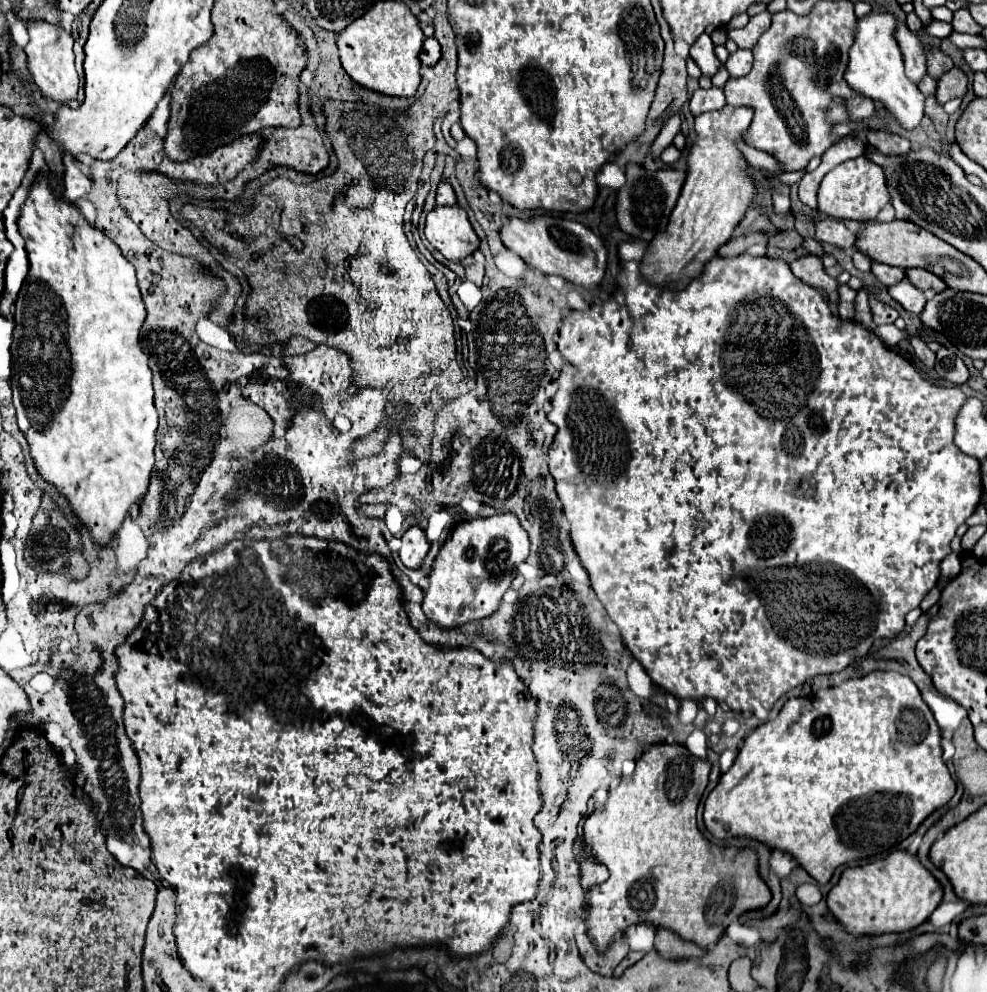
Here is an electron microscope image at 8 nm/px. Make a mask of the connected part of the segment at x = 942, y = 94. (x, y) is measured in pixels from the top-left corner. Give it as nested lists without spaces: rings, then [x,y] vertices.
[[[950,69],[944,77],[938,79],[938,91],[936,91],[938,103],[946,103],[956,97],[962,99],[966,93],[968,93],[968,77],[964,71]]]

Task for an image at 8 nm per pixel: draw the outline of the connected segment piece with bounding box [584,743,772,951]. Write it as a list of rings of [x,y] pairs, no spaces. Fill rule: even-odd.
[[[654,743],[636,761],[634,773],[608,791],[604,807],[588,815],[584,839],[596,859],[610,871],[608,881],[588,893],[590,915],[586,927],[598,951],[604,951],[616,935],[622,935],[626,927],[640,921],[652,921],[656,927],[668,927],[700,947],[710,947],[736,917],[770,901],[772,893],[758,871],[758,853],[752,847],[712,845],[698,829],[696,811],[708,785],[710,769],[708,759],[694,757],[680,743]]]

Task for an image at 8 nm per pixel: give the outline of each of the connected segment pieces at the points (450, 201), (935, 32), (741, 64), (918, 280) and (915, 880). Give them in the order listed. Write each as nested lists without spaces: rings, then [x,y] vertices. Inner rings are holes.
[[[448,183],[438,185],[438,195],[436,195],[436,205],[446,207],[446,205],[456,205],[456,195]]]
[[[933,19],[932,22],[924,28],[924,31],[927,34],[943,39],[950,35],[953,31],[953,27],[950,23]]]
[[[738,49],[736,53],[732,53],[728,57],[728,61],[724,63],[724,67],[728,69],[730,77],[748,75],[750,69],[752,69],[752,51],[750,49]]]
[[[906,269],[906,277],[910,279],[910,283],[912,283],[914,287],[922,289],[922,291],[928,293],[928,295],[940,293],[942,289],[946,289],[946,283],[944,283],[938,275],[930,273],[930,271],[926,271],[926,269]]]
[[[904,849],[892,851],[888,857],[848,867],[836,887],[828,893],[830,913],[854,935],[900,933],[926,921],[942,901],[944,889],[940,881],[920,863],[916,853]]]

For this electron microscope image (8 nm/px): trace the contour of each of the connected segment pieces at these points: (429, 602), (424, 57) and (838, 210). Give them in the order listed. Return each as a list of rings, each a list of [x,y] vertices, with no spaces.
[[[514,513],[458,523],[458,527],[450,533],[450,539],[446,539],[440,547],[428,575],[430,587],[422,603],[426,617],[440,627],[452,629],[472,619],[492,615],[498,609],[502,595],[508,591],[516,567],[528,557],[528,551],[528,533]]]
[[[434,37],[424,39],[424,49],[422,49],[422,53],[420,53],[420,61],[422,61],[422,65],[426,65],[426,67],[434,67],[434,65],[440,61],[440,57],[442,57],[442,53],[440,53],[440,45],[438,45],[438,41],[436,41]]]
[[[866,157],[850,159],[838,167],[834,167],[820,185],[818,191],[818,211],[836,217],[836,219],[854,219],[854,221],[872,221],[890,201],[890,193],[886,187],[886,175],[880,165],[874,165]]]

